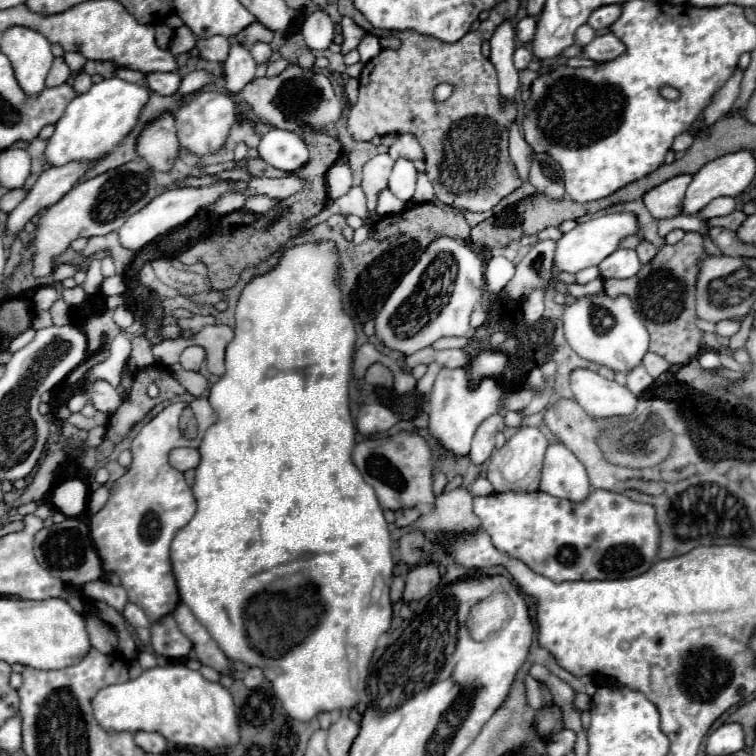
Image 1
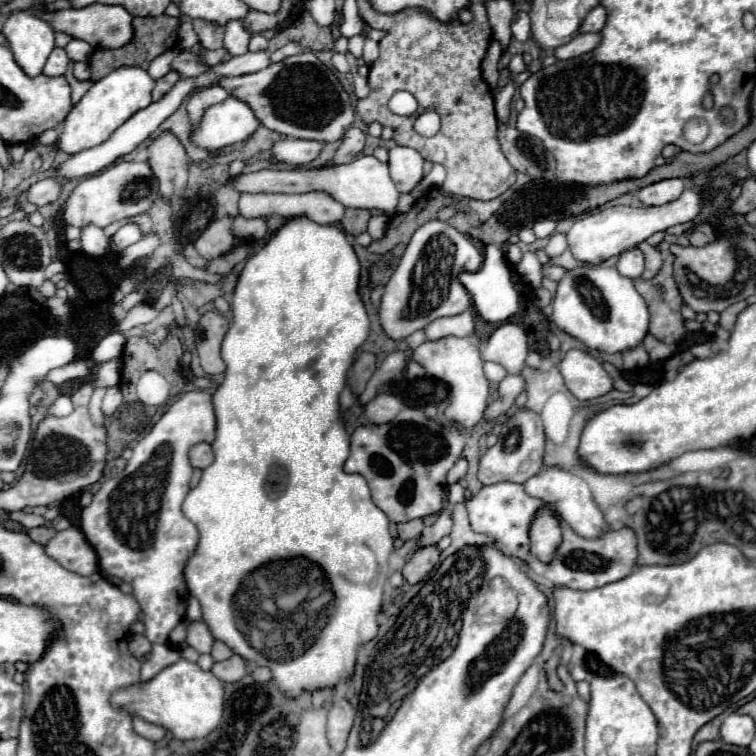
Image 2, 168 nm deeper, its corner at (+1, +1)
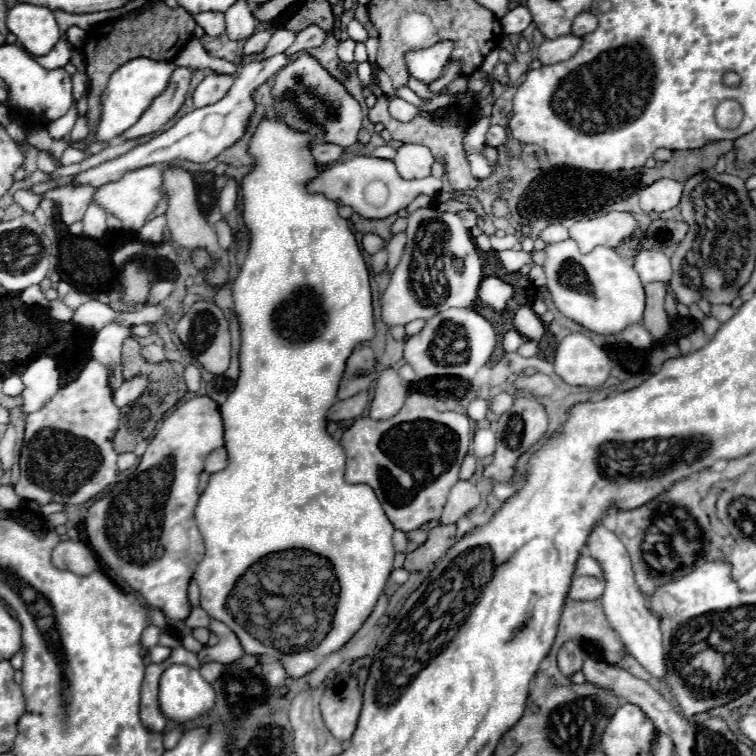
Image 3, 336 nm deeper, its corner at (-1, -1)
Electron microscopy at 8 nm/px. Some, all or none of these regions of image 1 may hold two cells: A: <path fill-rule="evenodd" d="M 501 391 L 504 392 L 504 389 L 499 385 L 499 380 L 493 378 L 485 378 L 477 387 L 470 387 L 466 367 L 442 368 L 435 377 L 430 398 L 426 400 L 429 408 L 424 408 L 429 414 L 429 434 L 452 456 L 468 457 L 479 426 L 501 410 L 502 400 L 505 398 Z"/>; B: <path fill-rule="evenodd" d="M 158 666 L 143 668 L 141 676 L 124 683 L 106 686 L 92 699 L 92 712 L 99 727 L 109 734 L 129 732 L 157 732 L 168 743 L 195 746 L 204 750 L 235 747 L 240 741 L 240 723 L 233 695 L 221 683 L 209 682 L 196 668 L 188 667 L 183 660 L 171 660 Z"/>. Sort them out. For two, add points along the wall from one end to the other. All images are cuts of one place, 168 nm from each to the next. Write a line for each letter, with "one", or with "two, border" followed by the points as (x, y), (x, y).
A: one
B: one

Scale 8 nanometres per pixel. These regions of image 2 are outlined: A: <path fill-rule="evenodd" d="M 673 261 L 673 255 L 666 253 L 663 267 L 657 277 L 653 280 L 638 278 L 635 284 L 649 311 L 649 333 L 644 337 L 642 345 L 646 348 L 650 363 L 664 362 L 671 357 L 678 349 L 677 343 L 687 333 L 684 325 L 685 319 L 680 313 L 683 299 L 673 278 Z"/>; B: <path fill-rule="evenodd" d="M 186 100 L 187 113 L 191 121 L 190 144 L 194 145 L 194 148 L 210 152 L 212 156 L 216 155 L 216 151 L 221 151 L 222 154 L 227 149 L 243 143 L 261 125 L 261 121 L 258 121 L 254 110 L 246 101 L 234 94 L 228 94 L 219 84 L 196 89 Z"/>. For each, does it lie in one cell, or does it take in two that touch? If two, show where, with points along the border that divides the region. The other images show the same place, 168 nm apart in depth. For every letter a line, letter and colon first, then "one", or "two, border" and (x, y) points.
A: two, border (649, 332), (665, 342), (676, 345)
B: two, border (228, 96), (221, 101), (211, 104), (191, 124)

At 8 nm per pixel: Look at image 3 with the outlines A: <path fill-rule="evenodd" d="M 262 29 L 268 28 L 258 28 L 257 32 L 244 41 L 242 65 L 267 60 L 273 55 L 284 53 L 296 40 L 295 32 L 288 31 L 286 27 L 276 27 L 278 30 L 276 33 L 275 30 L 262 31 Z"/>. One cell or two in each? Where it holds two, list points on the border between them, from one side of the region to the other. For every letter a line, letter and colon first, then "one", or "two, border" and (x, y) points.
A: two, border (272, 31), (269, 41), (263, 49), (258, 53), (244, 55)

